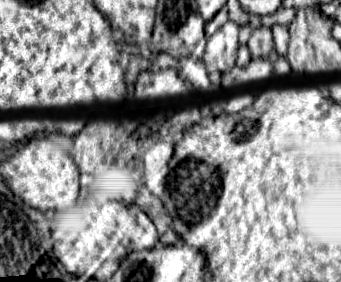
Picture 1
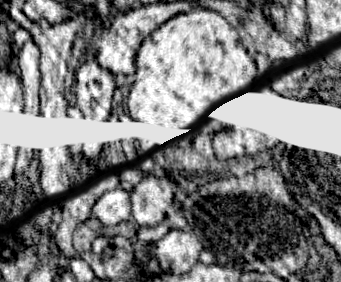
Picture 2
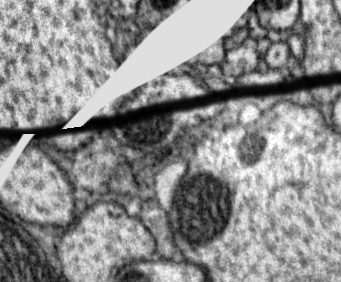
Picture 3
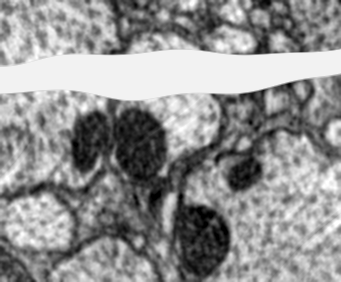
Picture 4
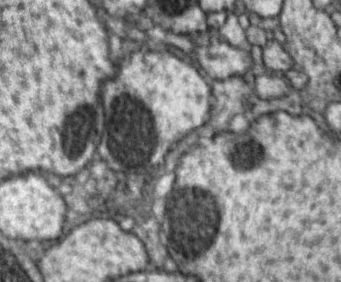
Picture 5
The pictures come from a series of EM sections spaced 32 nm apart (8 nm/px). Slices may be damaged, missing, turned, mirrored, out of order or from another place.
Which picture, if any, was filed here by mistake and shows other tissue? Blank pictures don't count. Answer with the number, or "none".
2

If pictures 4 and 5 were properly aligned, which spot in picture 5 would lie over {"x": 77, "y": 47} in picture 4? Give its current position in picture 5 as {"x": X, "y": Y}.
{"x": 71, "y": 78}

